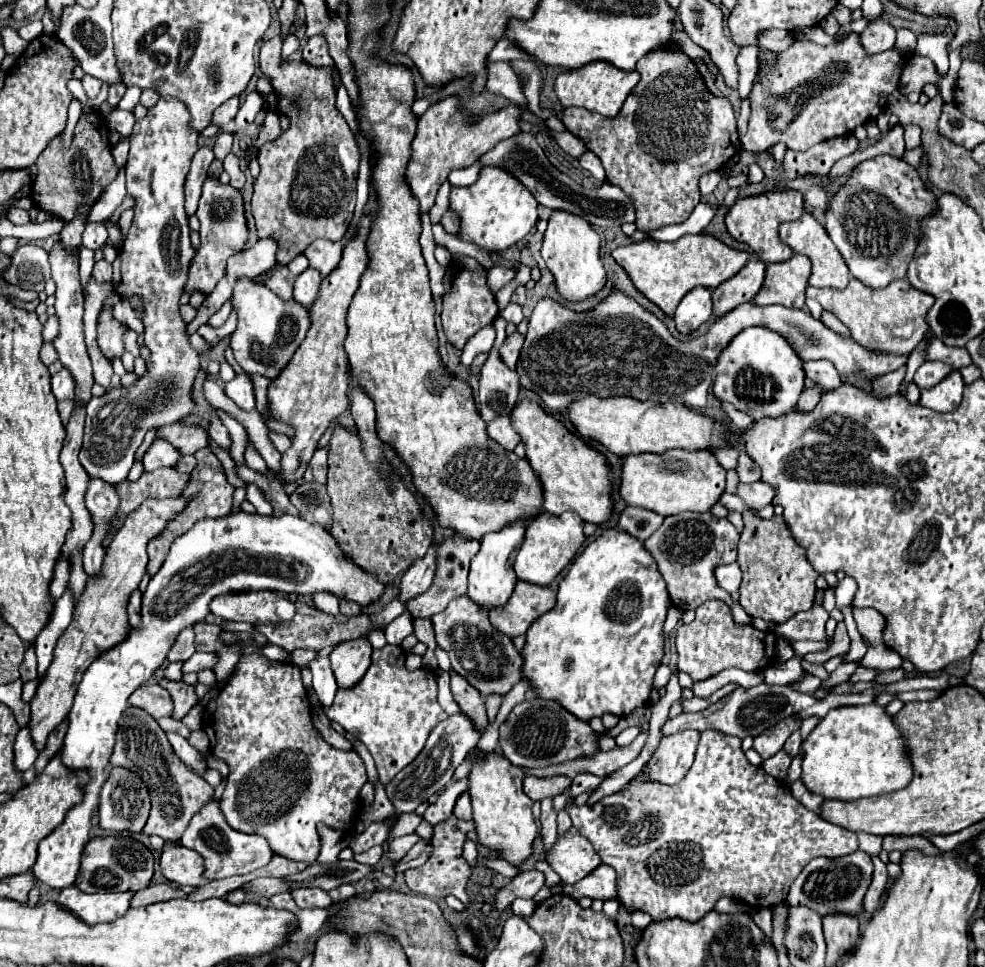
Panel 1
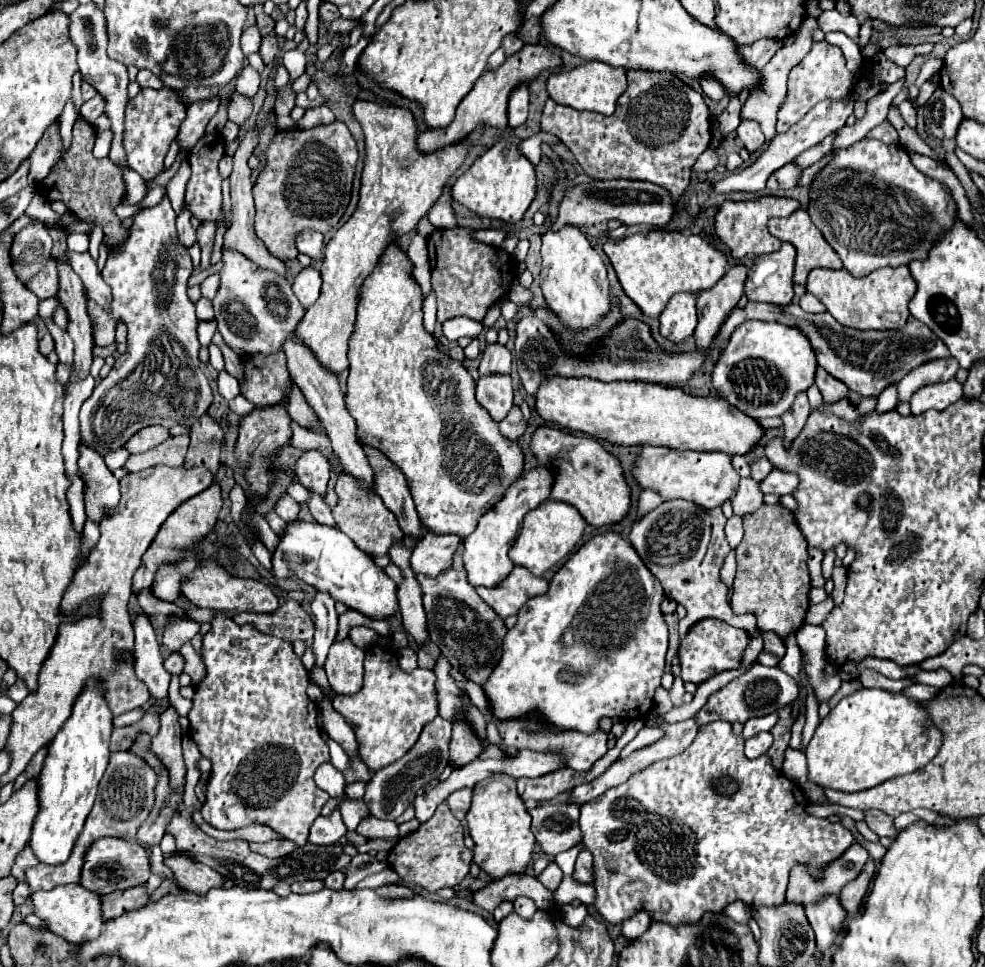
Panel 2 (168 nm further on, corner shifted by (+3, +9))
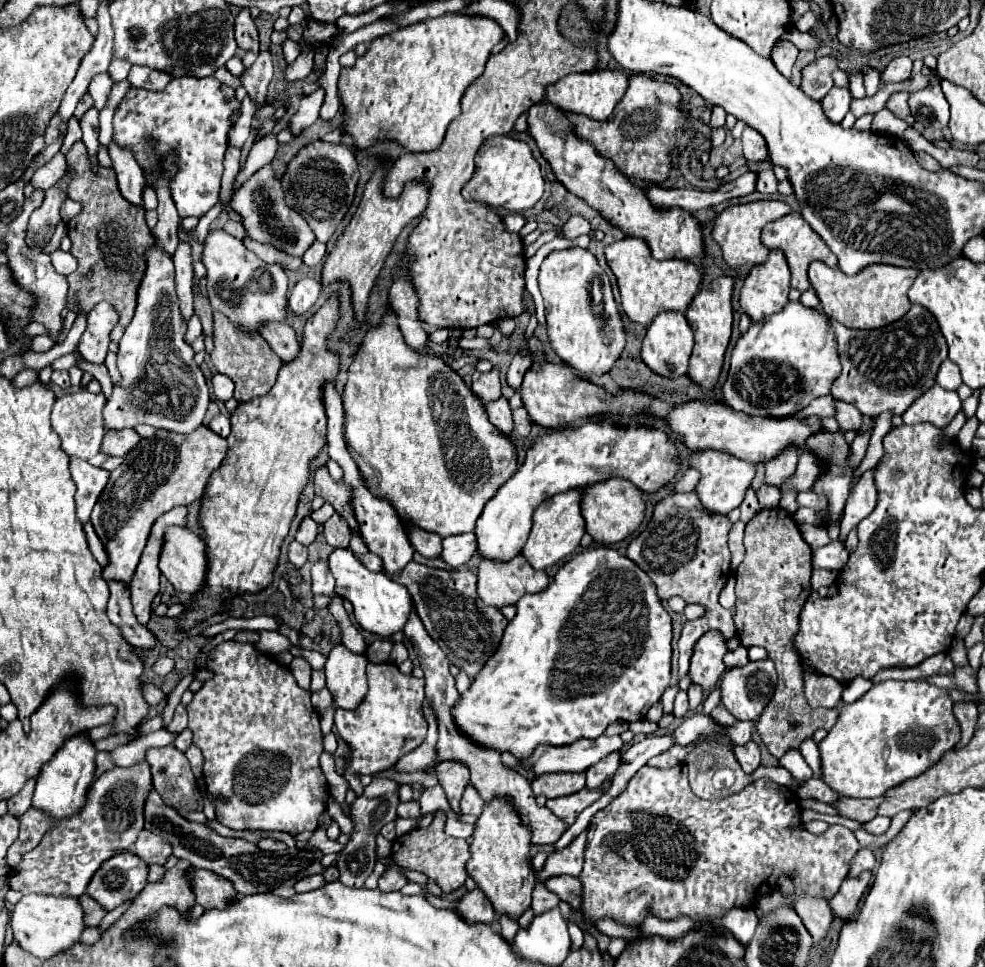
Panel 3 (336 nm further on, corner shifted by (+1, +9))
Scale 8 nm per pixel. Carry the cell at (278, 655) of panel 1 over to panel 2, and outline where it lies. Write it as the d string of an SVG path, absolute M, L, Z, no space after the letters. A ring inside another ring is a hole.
M316 592L312 600L312 614L314 614L314 654L316 654L316 666L324 666L328 648L334 644L336 628L338 628L338 614L334 610L334 600L328 596L328 592Z

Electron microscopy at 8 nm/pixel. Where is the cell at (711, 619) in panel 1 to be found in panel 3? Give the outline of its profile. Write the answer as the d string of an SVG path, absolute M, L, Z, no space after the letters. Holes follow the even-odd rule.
M716 630L706 632L706 636L702 636L694 646L694 654L690 660L688 676L692 684L698 684L702 686L702 690L710 692L726 672L726 664L722 660L726 652L728 646L724 634Z

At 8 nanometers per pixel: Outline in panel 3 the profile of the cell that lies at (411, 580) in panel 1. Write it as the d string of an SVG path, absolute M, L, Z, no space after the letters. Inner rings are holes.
M468 532L444 538L442 552L438 558L444 560L450 568L460 568L472 558L472 554L476 554L476 536L474 532Z

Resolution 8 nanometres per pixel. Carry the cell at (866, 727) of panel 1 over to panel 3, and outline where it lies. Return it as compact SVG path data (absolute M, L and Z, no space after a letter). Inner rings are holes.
M886 680L874 684L862 698L852 704L842 704L840 716L828 736L818 744L822 760L822 780L840 796L848 798L876 798L888 788L914 778L930 768L946 750L956 746L960 740L960 724L954 724L952 700L944 688L936 688L924 680L902 682Z

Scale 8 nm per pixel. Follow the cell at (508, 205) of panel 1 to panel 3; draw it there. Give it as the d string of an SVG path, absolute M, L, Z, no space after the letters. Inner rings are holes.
M492 136L476 154L476 172L462 188L466 200L478 200L494 208L506 208L510 212L530 210L544 194L544 180L540 164L534 160L530 146L524 140L510 136Z

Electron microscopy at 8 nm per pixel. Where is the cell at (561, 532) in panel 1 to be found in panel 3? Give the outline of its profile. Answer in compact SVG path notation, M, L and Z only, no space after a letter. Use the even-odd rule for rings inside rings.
M570 490L564 494L552 496L550 500L542 502L536 508L532 530L530 530L528 542L522 548L522 556L530 562L530 566L534 570L544 570L544 568L556 564L558 560L574 554L580 546L584 532L586 532L586 526L584 526L582 514L580 514L580 492Z

